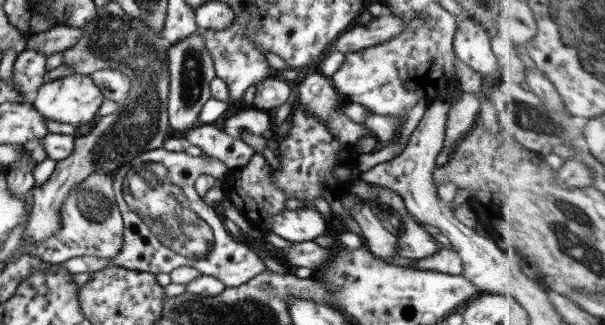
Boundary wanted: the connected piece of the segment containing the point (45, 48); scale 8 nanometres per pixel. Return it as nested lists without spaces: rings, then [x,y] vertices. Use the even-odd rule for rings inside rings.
[[[61,23],[52,28],[40,28],[35,34],[27,36],[27,50],[33,50],[49,57],[57,53],[63,53],[79,43],[83,35],[81,27],[71,27]]]

